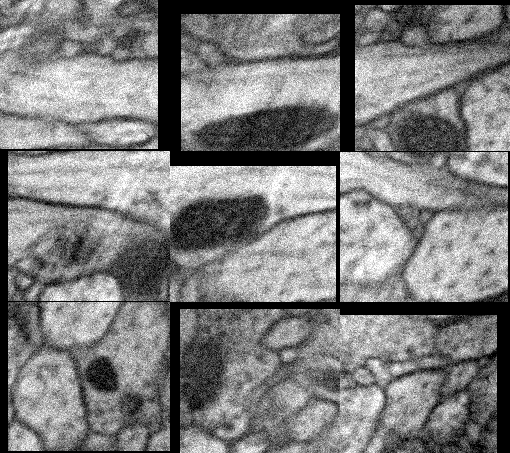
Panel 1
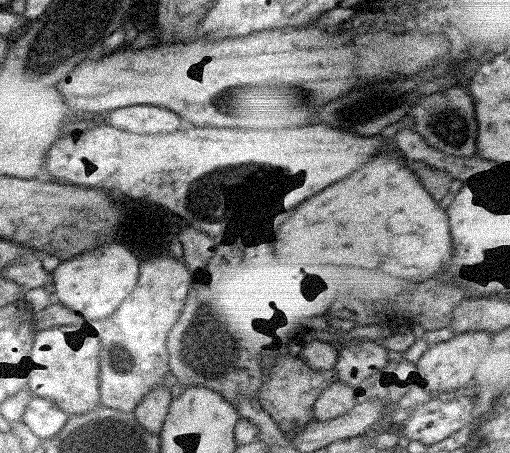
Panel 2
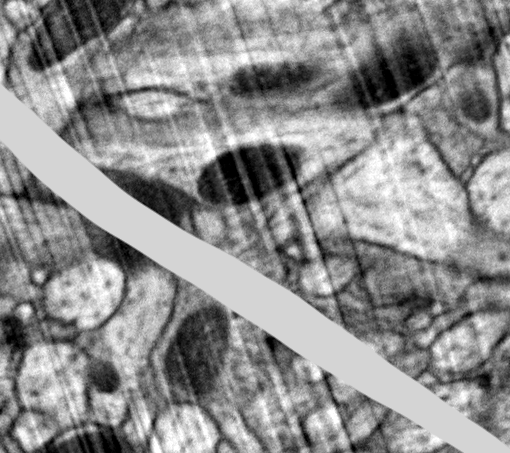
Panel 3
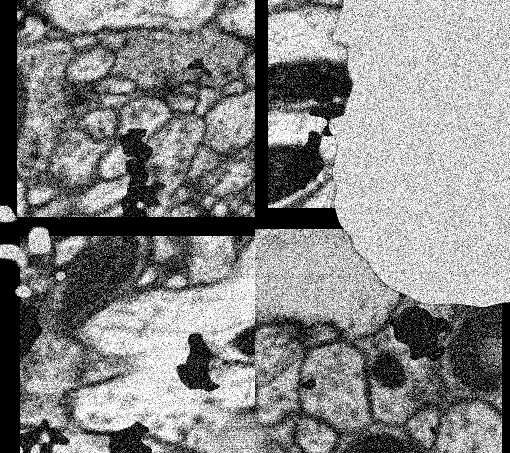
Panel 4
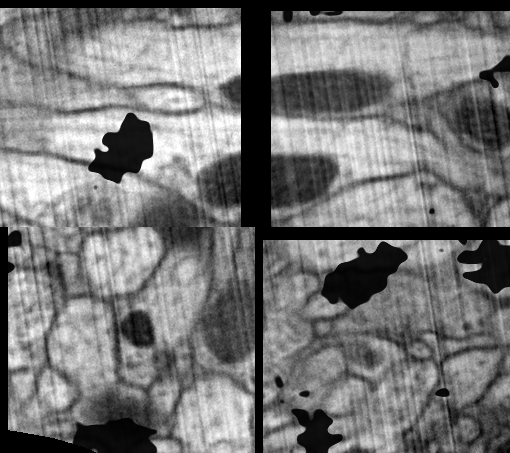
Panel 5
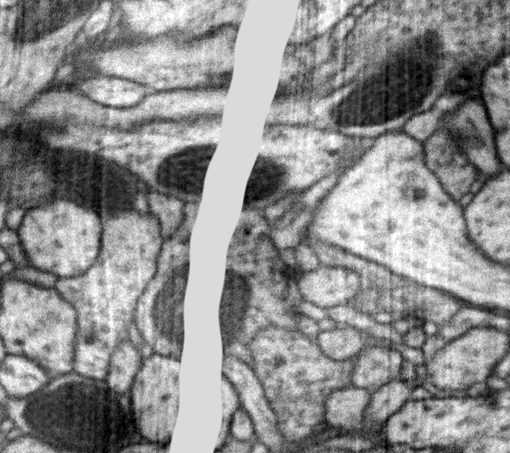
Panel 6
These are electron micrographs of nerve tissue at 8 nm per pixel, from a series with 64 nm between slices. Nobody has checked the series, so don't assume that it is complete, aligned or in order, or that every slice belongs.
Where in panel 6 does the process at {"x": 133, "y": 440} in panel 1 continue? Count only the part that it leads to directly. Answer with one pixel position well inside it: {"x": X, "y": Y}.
{"x": 126, "y": 362}

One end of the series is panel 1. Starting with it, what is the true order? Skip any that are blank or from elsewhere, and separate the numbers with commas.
1, 5, 4, 2, 3, 6

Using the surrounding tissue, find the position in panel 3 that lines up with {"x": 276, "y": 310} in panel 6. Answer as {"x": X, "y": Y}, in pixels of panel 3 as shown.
{"x": 250, "y": 337}

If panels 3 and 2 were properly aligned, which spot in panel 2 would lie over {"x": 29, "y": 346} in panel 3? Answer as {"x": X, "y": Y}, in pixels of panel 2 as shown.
{"x": 42, "y": 330}

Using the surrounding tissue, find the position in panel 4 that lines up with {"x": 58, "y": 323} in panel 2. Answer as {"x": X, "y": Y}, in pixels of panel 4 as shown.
{"x": 326, "y": 339}

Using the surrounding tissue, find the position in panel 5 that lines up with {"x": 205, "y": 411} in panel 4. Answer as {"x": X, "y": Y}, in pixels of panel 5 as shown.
{"x": 183, "y": 153}

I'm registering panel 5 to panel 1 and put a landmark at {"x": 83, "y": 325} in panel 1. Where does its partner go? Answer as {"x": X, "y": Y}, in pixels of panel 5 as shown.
{"x": 122, "y": 277}

